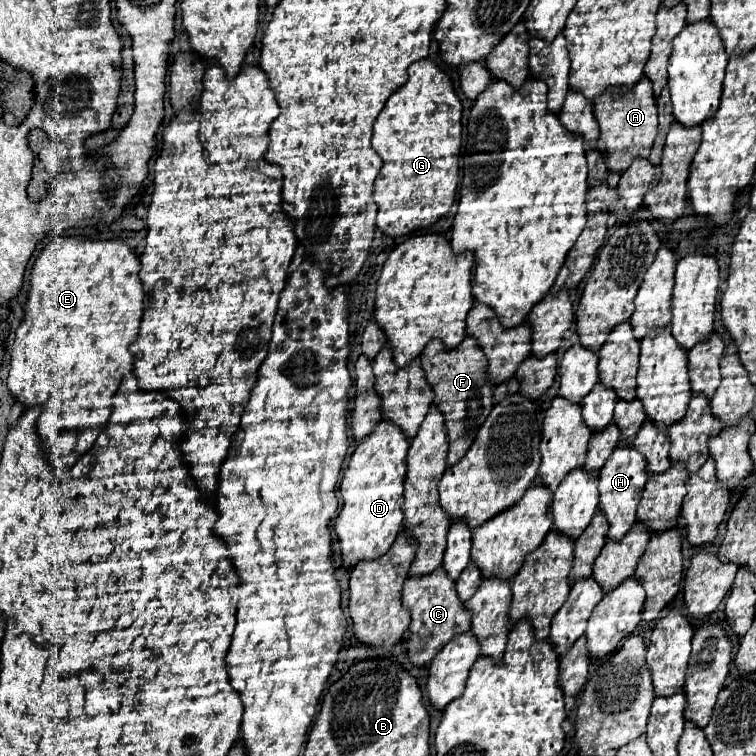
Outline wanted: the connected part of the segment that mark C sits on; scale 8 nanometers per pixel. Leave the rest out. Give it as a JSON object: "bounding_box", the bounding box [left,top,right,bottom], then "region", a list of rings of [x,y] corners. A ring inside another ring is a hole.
{"bounding_box":[403,566,471,664],"region":[[[439,566],[425,576],[409,576],[403,584],[403,604],[411,610],[411,626],[407,636],[407,652],[413,664],[429,664],[433,656],[459,632],[471,628],[471,614],[455,592],[455,582]]]}

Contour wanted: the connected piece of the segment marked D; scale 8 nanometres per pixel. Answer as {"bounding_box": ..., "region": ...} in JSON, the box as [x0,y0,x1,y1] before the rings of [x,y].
{"bounding_box":[335,420,409,566],"region":[[[381,420],[373,434],[359,442],[341,480],[343,510],[335,520],[335,532],[343,554],[343,566],[355,566],[359,560],[375,560],[383,556],[403,528],[403,486],[405,486],[405,454],[409,438],[393,422]]]}

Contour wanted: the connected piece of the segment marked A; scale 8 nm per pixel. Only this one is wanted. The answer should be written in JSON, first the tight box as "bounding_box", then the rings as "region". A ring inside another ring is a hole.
{"bounding_box":[593,76,657,172],"region":[[[645,76],[629,92],[615,96],[617,90],[619,88],[607,88],[603,94],[599,94],[593,100],[593,112],[601,126],[597,148],[603,152],[607,168],[623,172],[631,166],[633,158],[649,156],[649,150],[657,136],[657,100],[653,94],[653,84]]]}

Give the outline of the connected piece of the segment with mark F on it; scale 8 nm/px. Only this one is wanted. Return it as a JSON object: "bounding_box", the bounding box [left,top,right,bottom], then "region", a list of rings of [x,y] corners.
{"bounding_box":[419,336,495,466],"region":[[[469,336],[453,350],[447,350],[441,340],[433,338],[425,346],[419,358],[425,370],[425,378],[435,392],[435,404],[445,416],[445,426],[447,426],[447,436],[449,436],[447,464],[453,466],[465,456],[479,426],[485,422],[485,418],[491,412],[495,386],[493,382],[489,382],[489,376],[485,374],[485,354],[481,346],[477,346],[477,340]]]}

